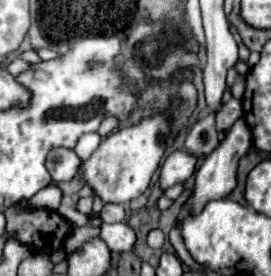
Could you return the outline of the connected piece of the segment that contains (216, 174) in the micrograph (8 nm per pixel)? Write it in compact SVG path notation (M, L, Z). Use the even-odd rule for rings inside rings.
M239 118L227 132L225 140L205 158L205 162L201 164L201 168L195 172L195 186L191 196L185 202L185 210L189 214L197 214L201 212L201 208L209 202L209 200L219 200L219 198L227 198L233 188L237 186L237 162L239 158L249 150L251 146L251 130L245 124L243 118Z

